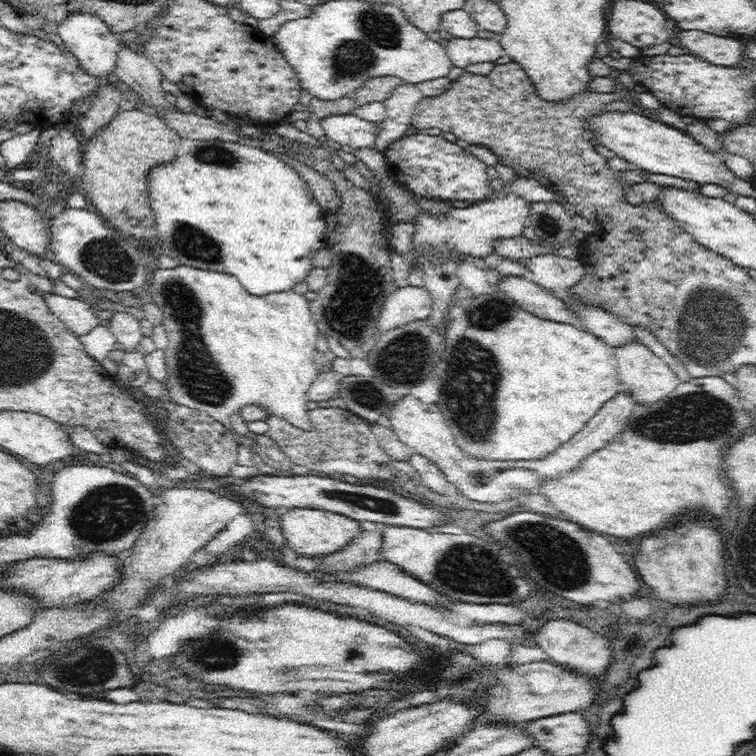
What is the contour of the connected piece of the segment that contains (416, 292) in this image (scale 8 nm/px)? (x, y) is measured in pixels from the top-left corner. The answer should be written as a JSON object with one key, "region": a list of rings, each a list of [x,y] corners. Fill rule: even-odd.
{"region":[[[412,285],[398,287],[393,292],[378,316],[378,334],[387,330],[404,326],[409,322],[429,318],[432,312],[432,297],[426,287],[415,287]]]}

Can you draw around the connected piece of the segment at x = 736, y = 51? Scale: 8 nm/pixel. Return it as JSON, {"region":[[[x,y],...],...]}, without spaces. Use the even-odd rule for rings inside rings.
{"region":[[[677,30],[678,45],[694,57],[703,58],[716,66],[732,66],[742,58],[742,42],[732,37],[722,37],[700,30]]]}

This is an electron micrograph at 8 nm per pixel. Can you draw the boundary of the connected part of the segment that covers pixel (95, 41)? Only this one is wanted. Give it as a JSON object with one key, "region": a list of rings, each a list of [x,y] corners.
{"region":[[[75,13],[58,24],[56,31],[62,38],[65,48],[79,60],[79,65],[86,74],[103,81],[108,74],[114,73],[116,56],[122,44],[102,19],[94,14]]]}

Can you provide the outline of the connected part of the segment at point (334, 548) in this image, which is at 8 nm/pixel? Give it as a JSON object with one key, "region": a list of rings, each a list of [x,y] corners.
{"region":[[[294,508],[280,512],[279,526],[287,544],[298,556],[318,559],[320,556],[332,554],[342,550],[350,544],[352,538],[360,534],[360,521],[334,514],[326,510],[314,510],[313,508]]]}

